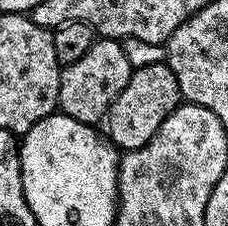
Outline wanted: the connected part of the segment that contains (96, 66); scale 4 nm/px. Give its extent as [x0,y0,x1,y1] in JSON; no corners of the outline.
[58,37,132,126]

